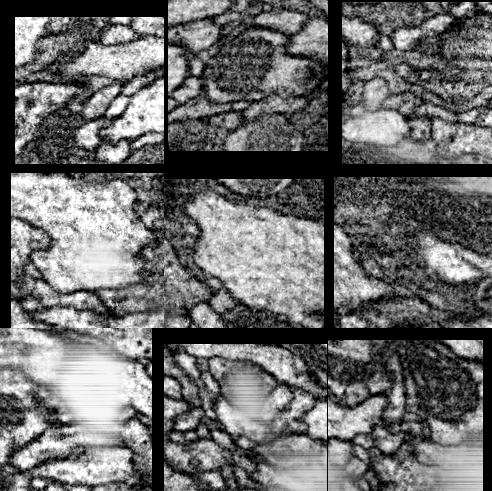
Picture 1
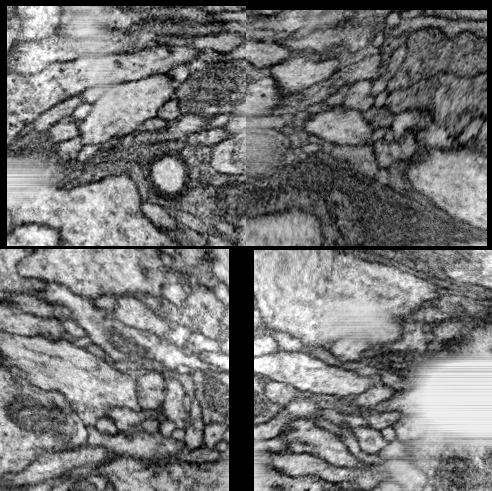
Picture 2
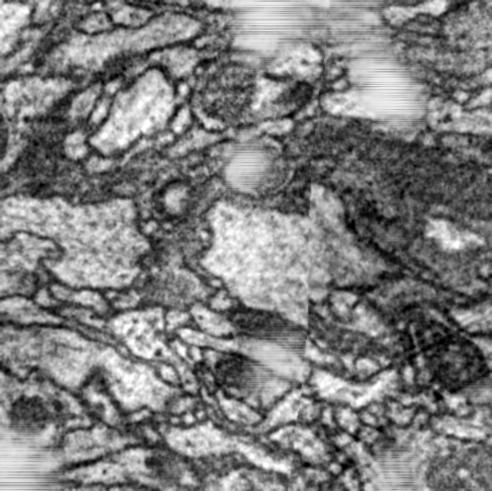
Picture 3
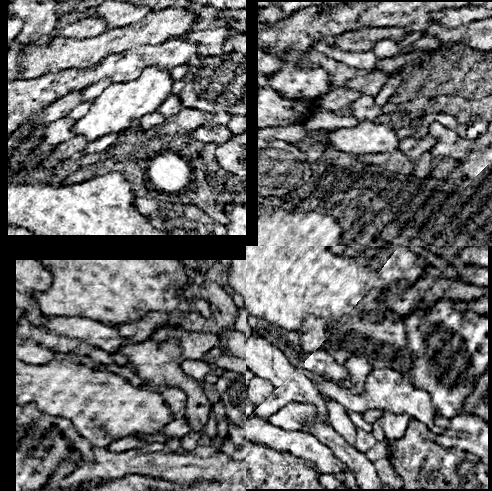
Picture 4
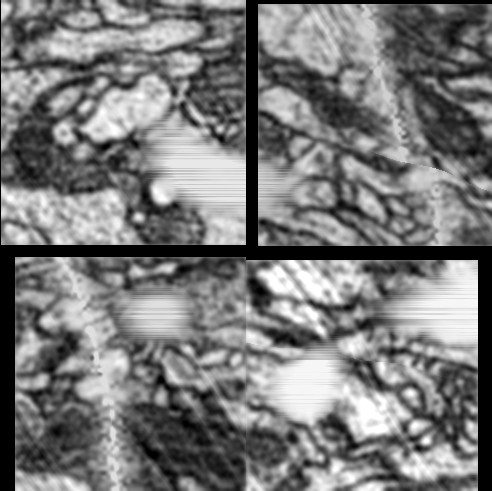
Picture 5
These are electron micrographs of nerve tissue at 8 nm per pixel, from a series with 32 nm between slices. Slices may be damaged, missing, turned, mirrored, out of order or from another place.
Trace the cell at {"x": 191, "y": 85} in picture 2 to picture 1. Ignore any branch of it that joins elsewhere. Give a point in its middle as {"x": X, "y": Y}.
{"x": 250, "y": 67}

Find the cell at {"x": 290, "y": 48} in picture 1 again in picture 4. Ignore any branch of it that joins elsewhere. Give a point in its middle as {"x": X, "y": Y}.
{"x": 296, "y": 84}

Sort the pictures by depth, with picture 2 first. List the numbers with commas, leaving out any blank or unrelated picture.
2, 4, 5, 3, 1

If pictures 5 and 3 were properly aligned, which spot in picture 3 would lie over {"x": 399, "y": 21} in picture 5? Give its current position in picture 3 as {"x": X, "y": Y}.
{"x": 408, "y": 257}

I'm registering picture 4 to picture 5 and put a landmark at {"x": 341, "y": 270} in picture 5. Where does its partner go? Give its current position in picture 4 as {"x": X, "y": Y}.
{"x": 127, "y": 284}

